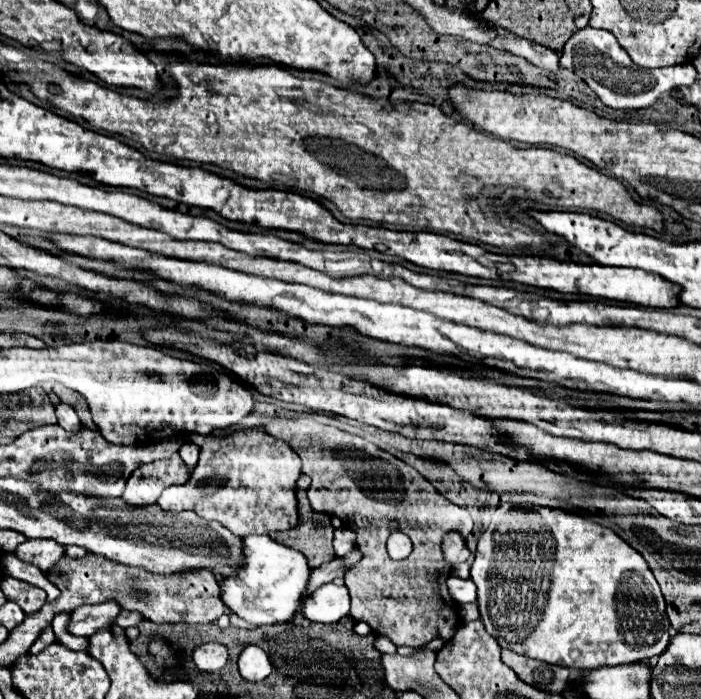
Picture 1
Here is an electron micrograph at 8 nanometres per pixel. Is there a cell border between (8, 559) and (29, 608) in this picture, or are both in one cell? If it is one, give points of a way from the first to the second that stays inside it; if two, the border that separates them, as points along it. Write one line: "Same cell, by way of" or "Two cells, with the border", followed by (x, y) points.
Two cells, with the border (4, 575), (17, 578), (18, 580), (30, 583), (33, 586), (37, 586), (38, 588), (44, 589), (44, 592), (46, 592), (47, 594), (47, 603)

